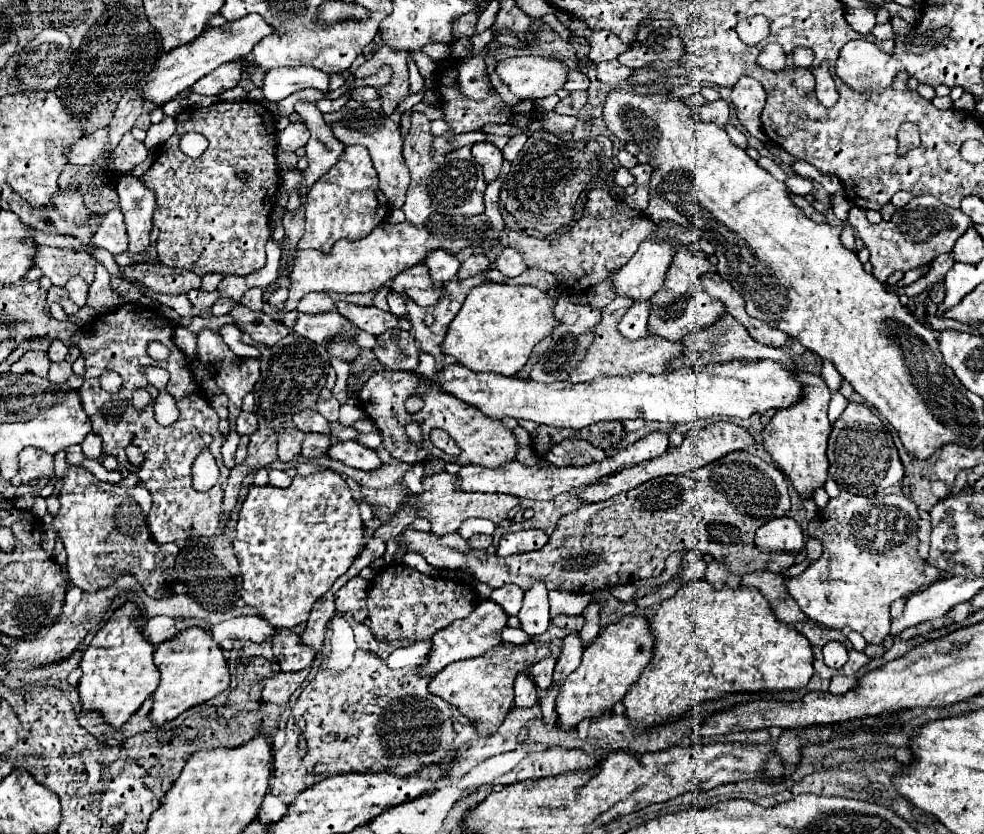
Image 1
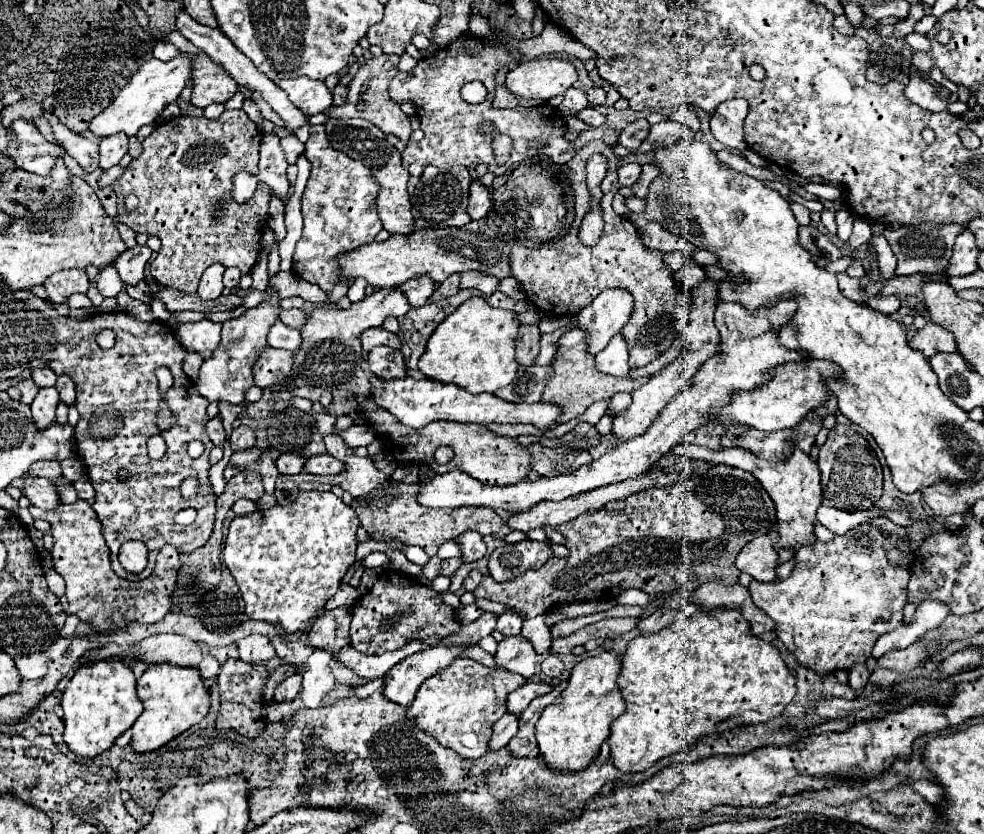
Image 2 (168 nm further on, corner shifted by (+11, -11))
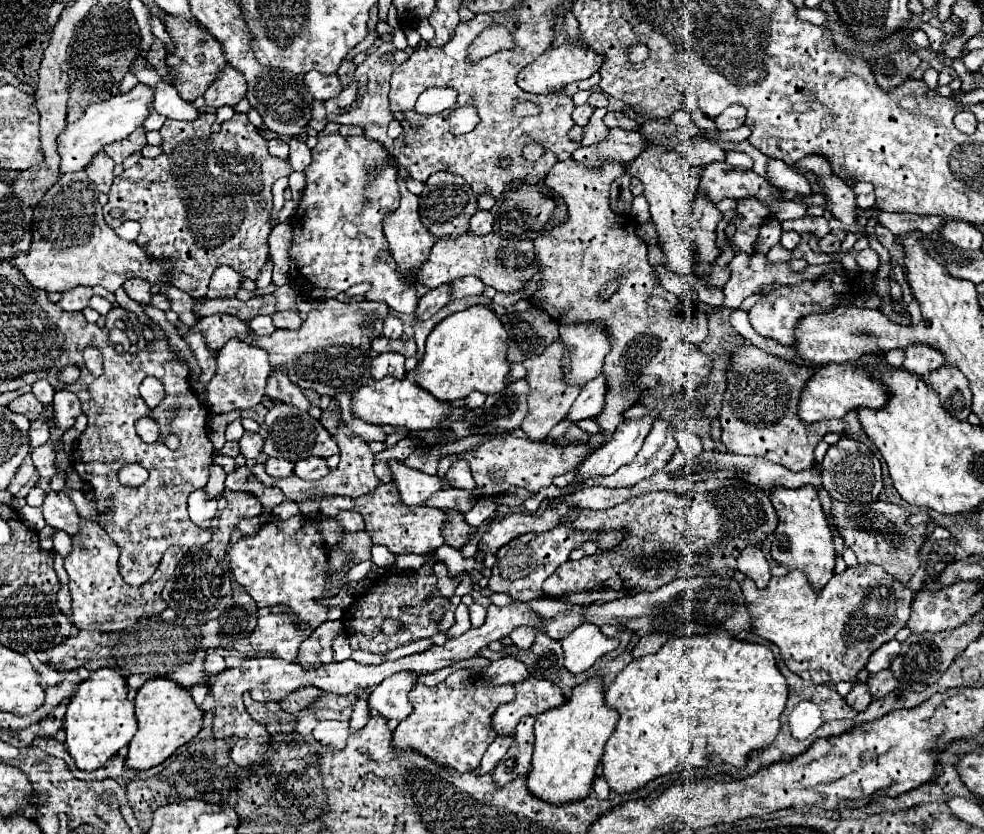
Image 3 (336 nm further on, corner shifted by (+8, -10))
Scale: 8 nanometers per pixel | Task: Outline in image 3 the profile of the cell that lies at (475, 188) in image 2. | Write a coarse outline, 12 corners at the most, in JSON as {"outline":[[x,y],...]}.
{"outline":[[477,211],[469,221],[469,235],[491,233],[493,215]]}

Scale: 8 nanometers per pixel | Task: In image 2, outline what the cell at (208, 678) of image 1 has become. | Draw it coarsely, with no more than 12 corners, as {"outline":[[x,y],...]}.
{"outline":[[150,664],[130,746],[150,752],[198,724],[210,690],[198,668]]}

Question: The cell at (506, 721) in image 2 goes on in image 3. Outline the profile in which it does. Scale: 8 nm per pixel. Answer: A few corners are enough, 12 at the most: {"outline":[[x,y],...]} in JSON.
{"outline":[[497,737],[485,751],[479,775],[487,775],[503,759],[511,737]]}

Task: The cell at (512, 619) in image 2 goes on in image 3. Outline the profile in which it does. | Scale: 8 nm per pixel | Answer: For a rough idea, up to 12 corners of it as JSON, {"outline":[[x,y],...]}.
{"outline":[[519,627],[511,633],[517,647],[529,649],[535,641],[533,627]]}

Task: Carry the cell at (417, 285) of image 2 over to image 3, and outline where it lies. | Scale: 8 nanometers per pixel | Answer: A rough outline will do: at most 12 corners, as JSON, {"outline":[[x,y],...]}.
{"outline":[[327,123],[291,219],[301,297],[369,283],[415,313],[383,235],[399,207],[383,143]]}

